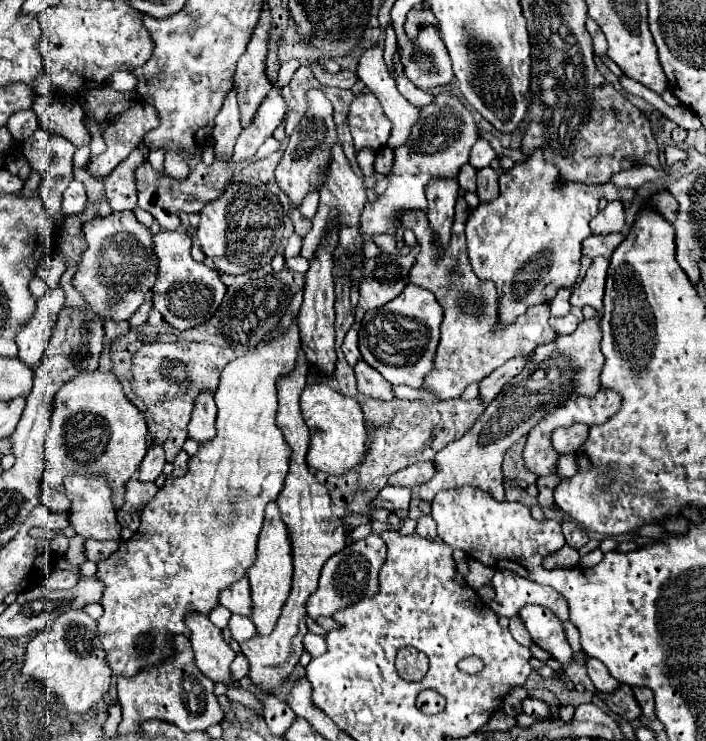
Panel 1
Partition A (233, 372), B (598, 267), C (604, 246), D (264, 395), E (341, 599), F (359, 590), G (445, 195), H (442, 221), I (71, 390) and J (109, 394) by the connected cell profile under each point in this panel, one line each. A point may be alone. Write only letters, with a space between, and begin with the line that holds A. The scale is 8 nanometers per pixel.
A D
B
C
E F
G H
I J

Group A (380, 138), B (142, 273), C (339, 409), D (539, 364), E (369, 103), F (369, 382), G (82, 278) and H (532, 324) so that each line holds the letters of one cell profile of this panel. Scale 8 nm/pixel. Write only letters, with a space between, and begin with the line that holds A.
A E
B G
C
D
F
H

